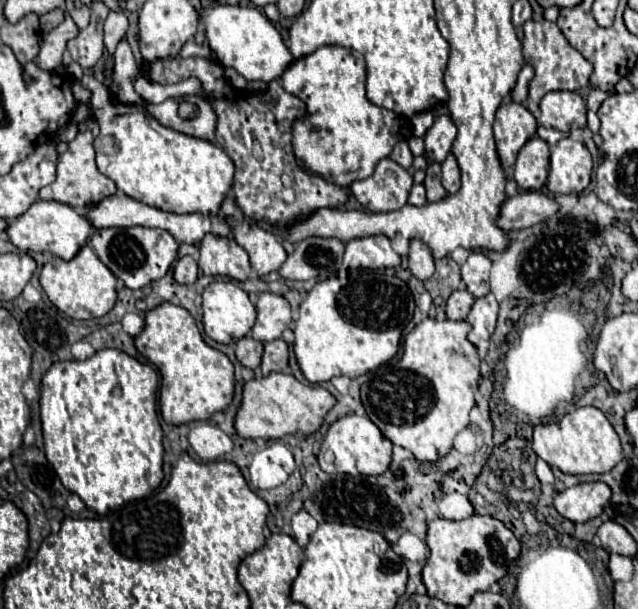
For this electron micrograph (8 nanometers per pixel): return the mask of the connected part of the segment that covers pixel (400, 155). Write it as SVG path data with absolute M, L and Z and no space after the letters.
M396 142L394 144L394 150L390 152L390 158L394 160L394 162L398 162L400 166L404 166L404 168L410 168L412 166L412 152L410 152L410 148L408 148L408 142Z

